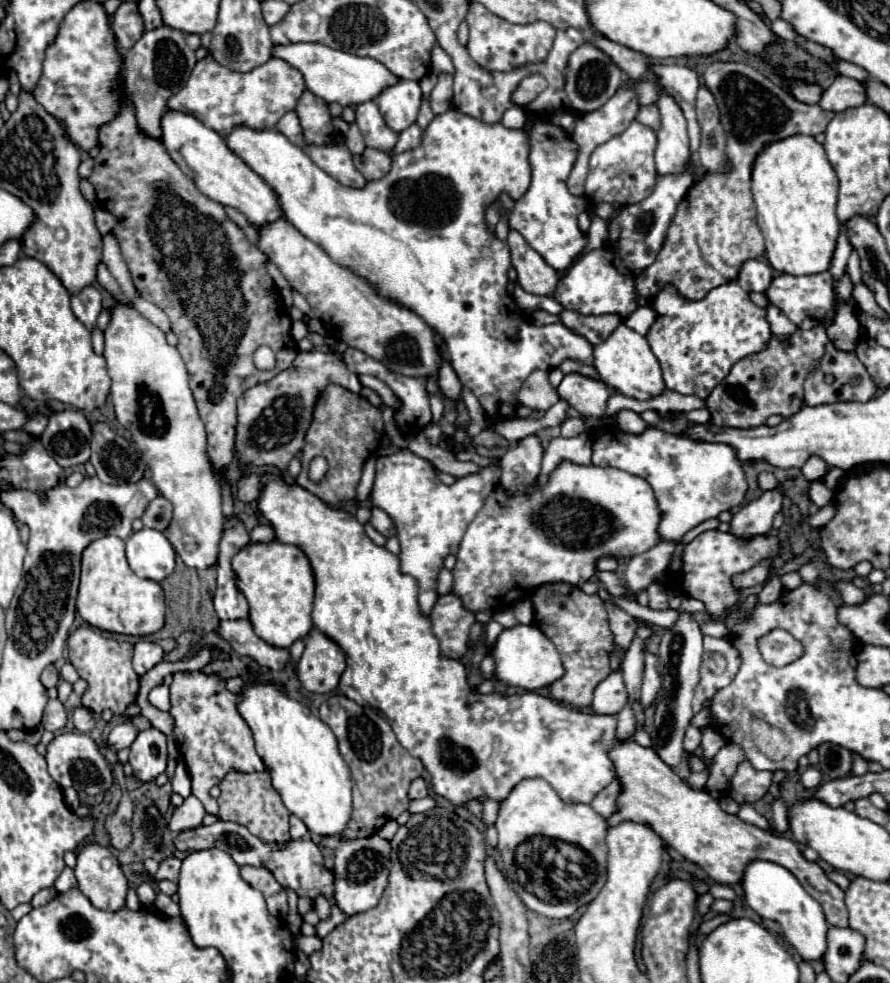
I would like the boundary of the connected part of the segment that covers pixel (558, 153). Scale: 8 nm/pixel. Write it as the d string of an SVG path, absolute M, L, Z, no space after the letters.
M540 119L532 125L530 145L530 159L540 159L540 163L532 161L532 183L524 199L520 199L520 203L524 203L524 231L520 231L520 235L546 259L548 265L562 271L588 241L588 237L578 229L576 221L586 207L586 199L574 197L566 189L566 179L578 157L578 145L560 125L554 125L550 119Z

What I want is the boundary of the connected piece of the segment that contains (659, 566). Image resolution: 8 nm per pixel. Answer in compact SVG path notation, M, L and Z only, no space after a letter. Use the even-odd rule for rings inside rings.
M660 541L656 547L652 547L646 553L640 553L630 559L628 569L626 569L626 583L628 587L638 593L646 589L658 573L666 571L666 565L670 561L670 555L674 551L676 543L664 543Z

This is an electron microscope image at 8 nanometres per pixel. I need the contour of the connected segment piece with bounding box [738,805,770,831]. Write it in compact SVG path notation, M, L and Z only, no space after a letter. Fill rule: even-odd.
M742 805L740 811L738 811L738 817L740 817L742 821L746 821L746 823L752 823L752 825L764 829L764 831L770 831L770 823L768 823L768 819L762 817L752 805Z

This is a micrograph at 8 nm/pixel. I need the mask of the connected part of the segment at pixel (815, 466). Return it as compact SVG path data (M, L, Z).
M810 457L810 461L806 461L806 465L802 465L800 471L808 481L816 481L816 479L824 479L824 475L828 473L828 465L820 457Z

